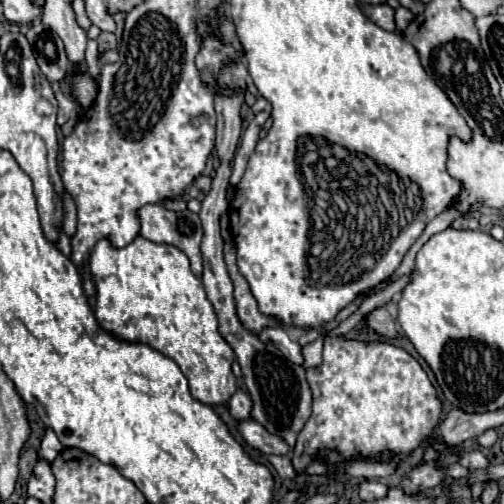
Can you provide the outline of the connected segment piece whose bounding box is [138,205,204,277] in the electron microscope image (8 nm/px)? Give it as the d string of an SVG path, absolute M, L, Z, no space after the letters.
M146 205L138 211L140 215L140 235L144 239L150 239L154 243L162 243L162 245L174 245L178 247L180 251L184 251L192 263L192 273L196 277L202 277L202 251L200 251L200 245L202 245L202 223L200 223L200 217L196 213L192 213L190 209L186 211L180 211L180 213L174 213L174 211L168 211L160 205Z

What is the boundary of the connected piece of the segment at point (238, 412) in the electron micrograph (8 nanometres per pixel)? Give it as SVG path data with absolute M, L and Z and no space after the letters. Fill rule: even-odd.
M238 389L238 391L232 395L232 399L228 401L228 405L230 405L230 413L232 413L238 421L252 417L252 415L250 415L250 411L252 411L252 399L250 399L248 393L244 393L242 389Z

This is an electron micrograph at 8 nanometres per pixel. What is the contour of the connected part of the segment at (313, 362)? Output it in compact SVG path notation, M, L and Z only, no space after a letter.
M321 335L318 341L312 341L308 345L302 347L302 355L304 355L304 367L318 367L322 363L322 351L324 336Z

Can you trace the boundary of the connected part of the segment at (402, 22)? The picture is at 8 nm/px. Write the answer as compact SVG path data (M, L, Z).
M400 7L398 11L396 11L396 29L402 33L406 27L408 27L408 23L410 23L410 19L414 19L414 15L408 11L408 9L404 9L404 7Z

